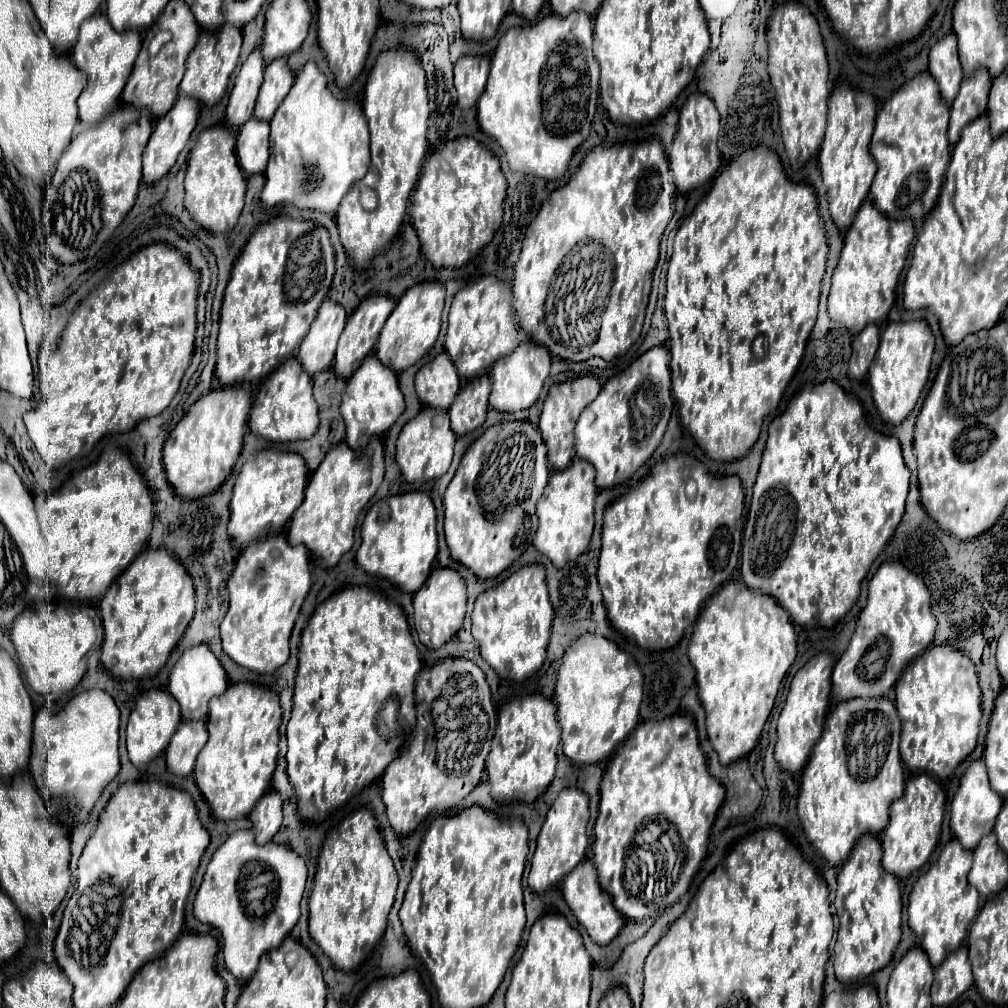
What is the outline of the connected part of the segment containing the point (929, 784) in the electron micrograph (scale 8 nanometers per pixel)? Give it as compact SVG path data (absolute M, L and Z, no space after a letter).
M916 774L906 782L904 796L892 804L892 818L884 830L884 856L882 866L894 876L910 876L920 870L938 844L940 826L944 820L946 794L930 774Z

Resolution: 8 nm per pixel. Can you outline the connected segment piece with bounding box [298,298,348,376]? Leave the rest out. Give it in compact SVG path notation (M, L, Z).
M330 298L322 302L316 320L312 322L312 328L298 350L300 364L310 376L332 366L336 344L346 326L346 320L348 314L340 304L332 302Z

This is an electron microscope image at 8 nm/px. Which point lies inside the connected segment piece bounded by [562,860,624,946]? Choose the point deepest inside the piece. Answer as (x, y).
(593, 909)

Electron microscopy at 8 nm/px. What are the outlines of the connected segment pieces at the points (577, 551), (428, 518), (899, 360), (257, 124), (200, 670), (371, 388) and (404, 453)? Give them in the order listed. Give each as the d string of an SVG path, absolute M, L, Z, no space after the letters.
M574 458L566 470L554 472L538 502L538 530L534 536L534 548L548 556L560 570L568 562L580 558L588 550L594 532L594 498L598 488L594 484L594 466L582 458Z
M406 492L388 496L368 510L362 524L362 546L356 552L356 562L368 574L386 578L402 592L414 594L432 572L436 552L436 508L428 494Z
M924 320L914 322L890 322L880 334L880 348L870 366L868 382L872 388L872 398L880 418L886 424L898 426L916 406L928 376L934 352L934 334Z
M248 120L238 130L238 142L236 142L236 154L240 168L246 176L252 174L264 174L266 162L268 162L268 134L270 126L264 120Z
M206 644L184 650L184 654L180 656L180 660L174 664L170 672L170 682L168 682L168 692L180 702L184 720L206 720L210 698L224 694L226 688L228 688L226 672Z
M368 356L356 374L346 382L346 390L342 394L340 414L346 424L346 444L352 450L364 448L372 436L384 436L394 422L404 412L404 398L398 388L398 374L388 370L376 356Z
M428 406L422 408L420 414L402 428L396 444L396 462L406 482L428 482L444 476L452 464L454 442L456 442L456 434L450 428L446 410L428 408Z

